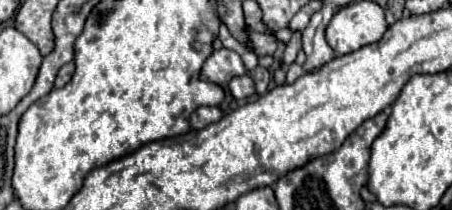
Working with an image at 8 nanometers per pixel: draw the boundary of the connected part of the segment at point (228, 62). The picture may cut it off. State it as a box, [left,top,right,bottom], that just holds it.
[201,49,247,87]

